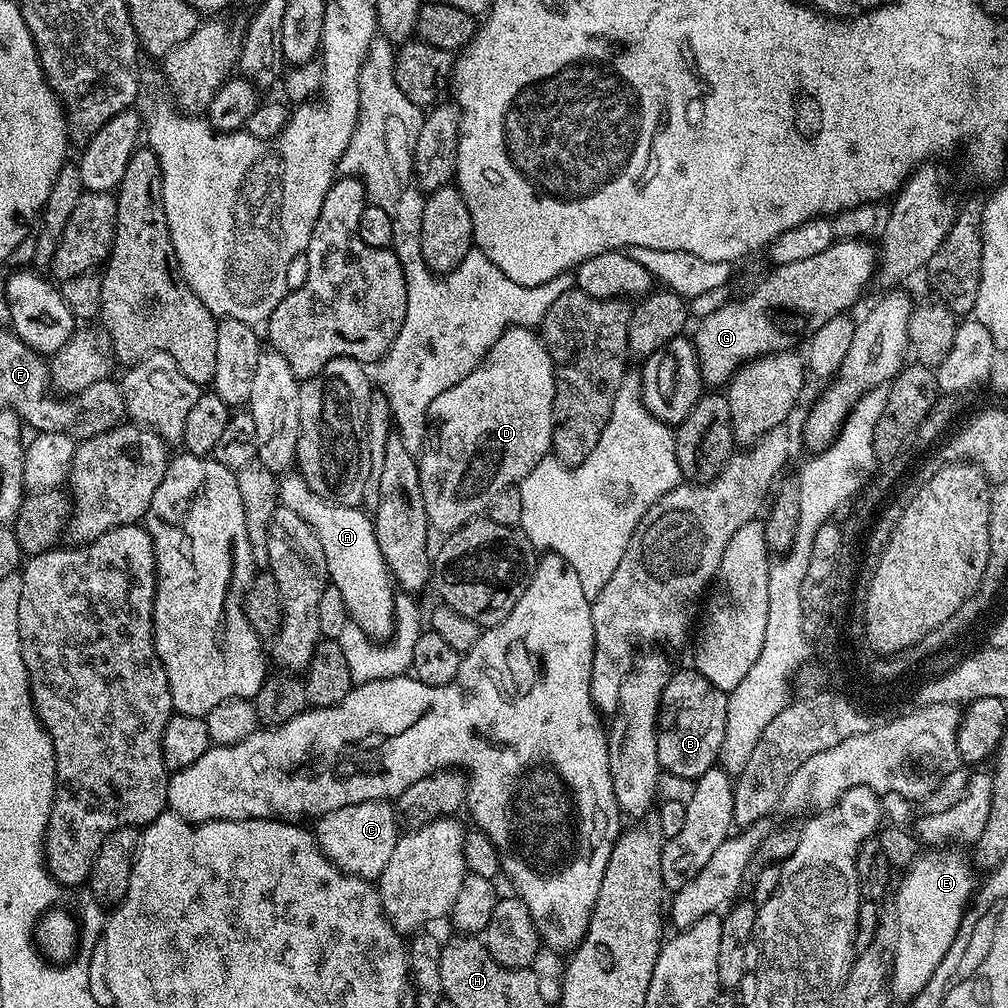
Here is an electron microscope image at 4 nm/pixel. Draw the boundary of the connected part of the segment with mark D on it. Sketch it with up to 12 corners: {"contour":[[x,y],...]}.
{"contour":[[507,328],[434,398],[428,523],[483,517],[549,455],[556,367]]}

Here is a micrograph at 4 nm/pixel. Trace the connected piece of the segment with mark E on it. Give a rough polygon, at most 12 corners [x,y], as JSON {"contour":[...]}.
{"contour":[[952,846],[896,888],[890,992],[911,1001],[946,958],[977,887]]}

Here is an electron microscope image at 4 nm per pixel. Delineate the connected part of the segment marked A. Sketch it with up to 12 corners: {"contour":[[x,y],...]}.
{"contour":[[299,474],[280,502],[322,542],[351,623],[396,630],[397,593],[363,507],[324,500]]}

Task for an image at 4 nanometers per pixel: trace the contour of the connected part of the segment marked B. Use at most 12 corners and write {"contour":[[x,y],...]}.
{"contour":[[673,671],[656,718],[658,762],[695,782],[720,759],[726,693]]}

